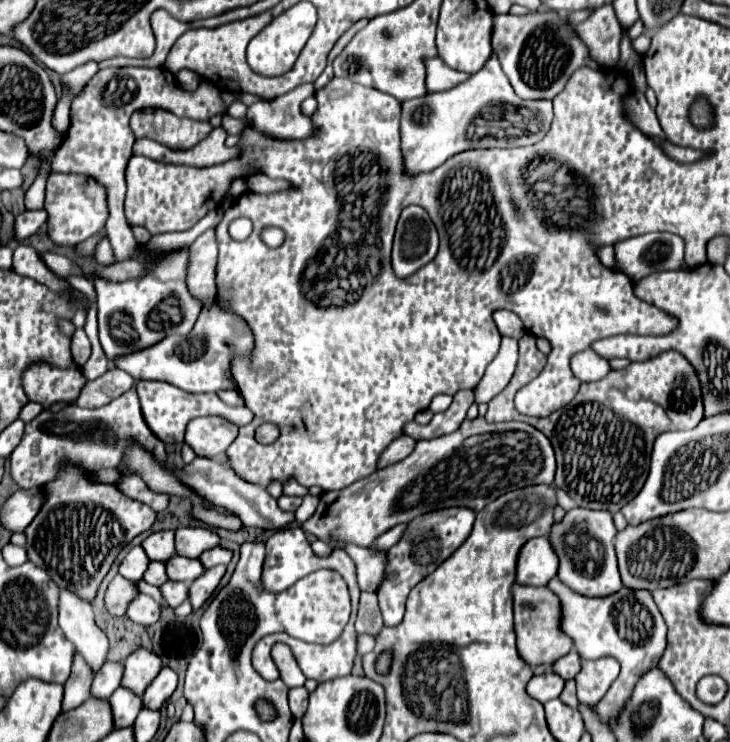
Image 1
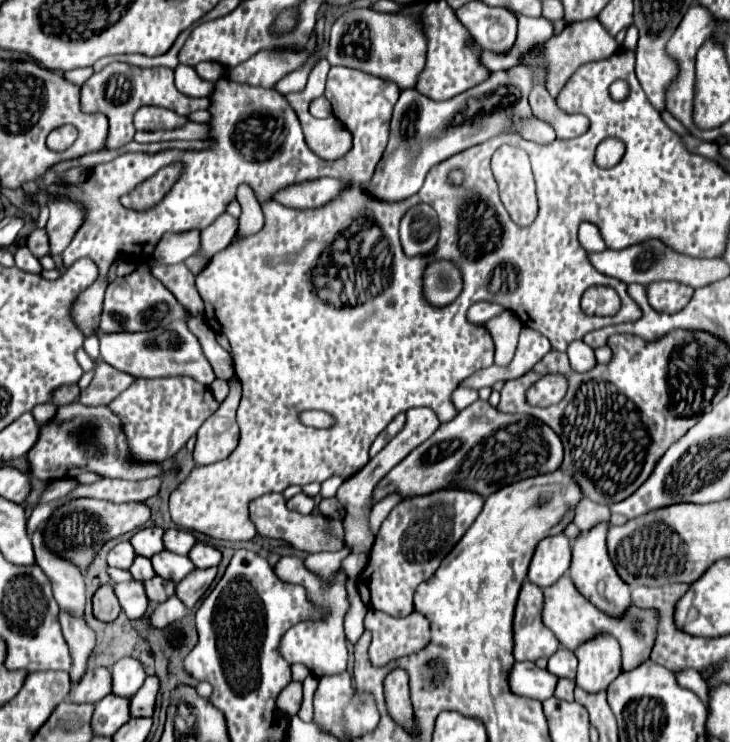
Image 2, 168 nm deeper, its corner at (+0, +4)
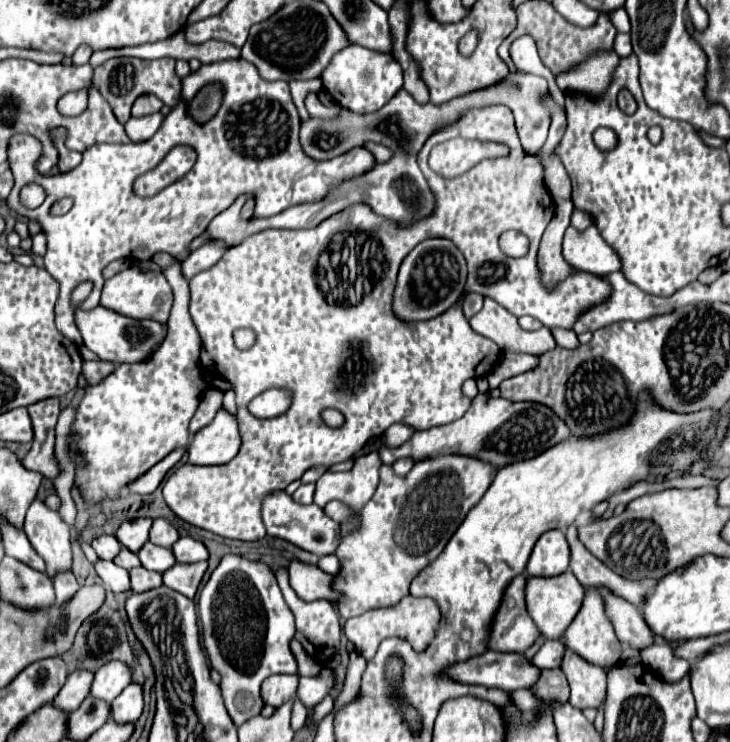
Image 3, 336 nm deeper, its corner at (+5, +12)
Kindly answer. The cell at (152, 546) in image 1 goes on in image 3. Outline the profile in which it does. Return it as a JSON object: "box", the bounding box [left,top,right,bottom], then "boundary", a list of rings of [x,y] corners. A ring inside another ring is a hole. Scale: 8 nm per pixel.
{"box":[116,518,152,552],"boundary":[[[136,518],[136,520],[128,520],[124,522],[118,532],[116,538],[132,552],[138,552],[146,542],[148,542],[148,532],[150,532],[152,520],[150,518]]]}

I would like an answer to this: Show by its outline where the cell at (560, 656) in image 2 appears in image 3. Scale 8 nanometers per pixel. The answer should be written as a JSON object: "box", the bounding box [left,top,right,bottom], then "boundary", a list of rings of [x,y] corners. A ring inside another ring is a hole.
{"box":[532,640,564,668],"boundary":[[[546,640],[538,654],[532,658],[532,664],[538,668],[560,668],[564,656],[564,644],[560,640]]]}

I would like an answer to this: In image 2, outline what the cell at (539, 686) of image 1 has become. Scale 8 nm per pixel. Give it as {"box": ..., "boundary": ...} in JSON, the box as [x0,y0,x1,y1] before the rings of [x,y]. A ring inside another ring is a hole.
{"box":[509,662,557,702],"boundary":[[[515,662],[509,670],[509,688],[517,696],[543,702],[553,696],[555,684],[557,678],[551,676],[547,670],[537,668],[533,662]]]}

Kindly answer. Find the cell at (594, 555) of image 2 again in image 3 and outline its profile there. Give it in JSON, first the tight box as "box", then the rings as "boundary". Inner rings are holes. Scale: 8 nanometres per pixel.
{"box":[600,588,652,650],"boundary":[[[600,588],[600,592],[604,596],[606,616],[610,616],[618,640],[636,648],[636,650],[650,646],[652,632],[650,632],[646,620],[642,620],[642,610],[638,606],[630,604],[628,600],[622,600],[620,596],[616,598],[606,588]]]}

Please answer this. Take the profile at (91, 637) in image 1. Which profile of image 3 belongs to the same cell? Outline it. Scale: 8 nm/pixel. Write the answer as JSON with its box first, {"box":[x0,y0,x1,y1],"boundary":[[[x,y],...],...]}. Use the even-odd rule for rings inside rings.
{"box":[24,498,72,578],"boundary":[[[36,498],[28,508],[24,532],[38,556],[42,556],[46,562],[46,574],[50,578],[72,570],[70,526],[60,518],[58,512],[46,508],[46,504]]]}

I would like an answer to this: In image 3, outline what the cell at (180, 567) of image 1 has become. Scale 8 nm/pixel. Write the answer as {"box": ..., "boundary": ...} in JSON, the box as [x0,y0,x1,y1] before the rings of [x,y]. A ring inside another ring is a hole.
{"box":[138,542,176,572],"boundary":[[[146,542],[140,548],[138,558],[140,558],[144,568],[154,570],[154,572],[166,572],[168,568],[172,568],[176,564],[176,558],[174,558],[172,550],[162,548],[162,546],[154,546],[152,542]]]}

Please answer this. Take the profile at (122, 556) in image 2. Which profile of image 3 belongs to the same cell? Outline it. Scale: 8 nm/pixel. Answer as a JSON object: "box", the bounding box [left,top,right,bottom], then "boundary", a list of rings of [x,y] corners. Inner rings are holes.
{"box":[92,534,122,560],"boundary":[[[102,534],[98,538],[92,540],[92,548],[96,550],[98,558],[102,560],[114,560],[114,556],[118,556],[122,544],[118,542],[118,538],[114,534]]]}

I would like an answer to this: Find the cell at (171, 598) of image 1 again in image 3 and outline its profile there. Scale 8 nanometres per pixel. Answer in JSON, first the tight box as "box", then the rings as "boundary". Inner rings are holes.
{"box":[130,568,162,592],"boundary":[[[132,568],[130,584],[132,584],[132,592],[146,592],[146,590],[162,586],[162,574],[146,570],[146,568]]]}

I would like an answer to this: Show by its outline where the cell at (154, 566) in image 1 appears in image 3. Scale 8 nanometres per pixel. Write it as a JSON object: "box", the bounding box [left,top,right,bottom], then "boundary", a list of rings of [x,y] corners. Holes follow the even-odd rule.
{"box":[114,548,140,570],"boundary":[[[122,548],[120,554],[114,558],[114,564],[116,564],[116,566],[122,566],[122,568],[126,568],[126,570],[130,570],[130,568],[140,566],[140,560],[138,560],[138,556],[136,556],[134,552],[130,552],[128,548]]]}

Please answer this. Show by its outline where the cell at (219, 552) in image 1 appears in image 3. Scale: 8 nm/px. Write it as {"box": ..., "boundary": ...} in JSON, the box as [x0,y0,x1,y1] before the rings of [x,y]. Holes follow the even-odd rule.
{"box":[172,536,208,562],"boundary":[[[184,536],[180,538],[174,546],[172,552],[176,556],[178,562],[200,562],[200,560],[208,560],[208,550],[200,540],[194,540],[192,536]]]}

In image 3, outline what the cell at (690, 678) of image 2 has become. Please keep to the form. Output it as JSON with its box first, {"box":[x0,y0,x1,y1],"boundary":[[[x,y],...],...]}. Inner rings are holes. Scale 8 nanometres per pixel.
{"box":[640,644,690,682],"boundary":[[[652,644],[650,648],[644,648],[640,652],[640,660],[642,664],[650,666],[654,672],[658,672],[658,676],[662,676],[668,682],[680,680],[690,668],[690,662],[684,658],[678,658],[670,646]]]}

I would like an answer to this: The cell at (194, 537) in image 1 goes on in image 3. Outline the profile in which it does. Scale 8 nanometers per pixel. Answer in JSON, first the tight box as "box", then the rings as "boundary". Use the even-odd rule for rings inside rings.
{"box":[150,518,180,548],"boundary":[[[156,518],[152,528],[150,528],[150,542],[152,544],[158,544],[158,546],[164,546],[164,548],[172,548],[172,544],[180,538],[178,530],[166,522],[164,518]]]}

